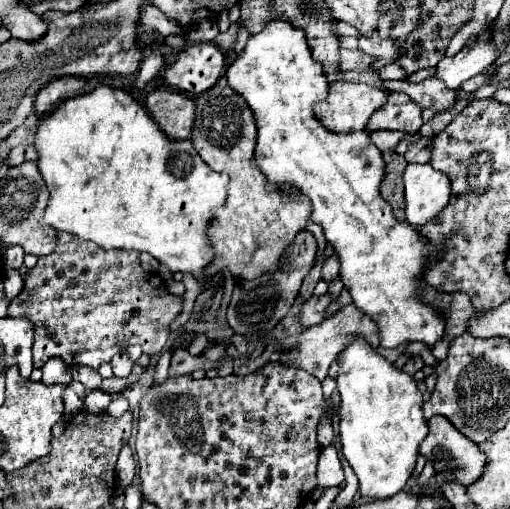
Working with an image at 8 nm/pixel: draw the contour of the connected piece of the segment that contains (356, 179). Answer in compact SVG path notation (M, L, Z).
M268 21L260 33L248 37L246 47L232 61L232 65L226 67L224 77L228 81L228 87L242 95L254 113L258 127L254 159L260 171L270 183L290 183L312 201L310 219L322 225L326 241L332 243L334 251L340 255L340 277L348 287L354 305L360 311L368 313L372 319L376 319L380 331L380 345L390 349L402 343L422 341L432 347L444 335L444 321L440 315L436 315L432 307L424 307L424 303L420 301L418 279L424 273L424 257L428 255L428 251L434 249L424 243L418 229L410 227L408 223L396 221L392 207L380 197L378 187L384 179L384 161L370 135L366 131L348 135L332 133L316 121L312 113L312 103L326 99L328 81L322 63L314 61L312 57L304 31L290 27L290 23L286 21Z

